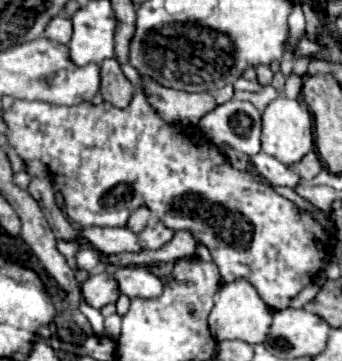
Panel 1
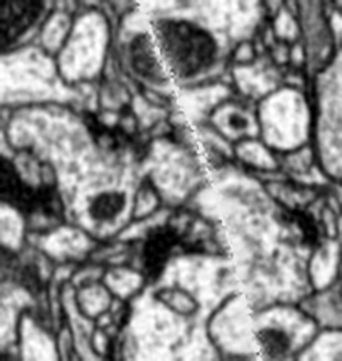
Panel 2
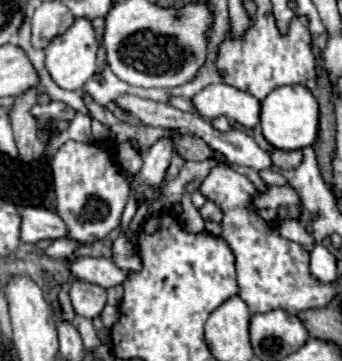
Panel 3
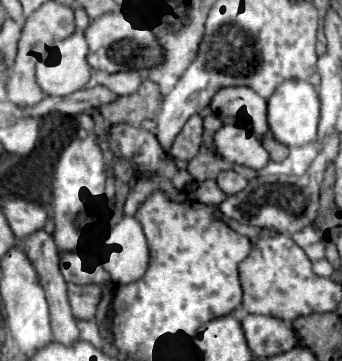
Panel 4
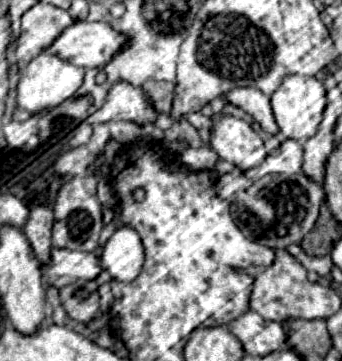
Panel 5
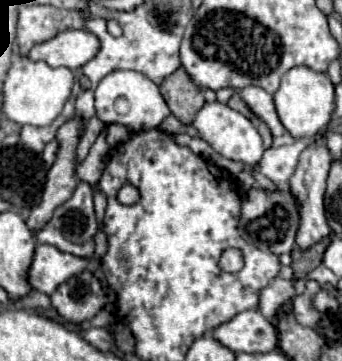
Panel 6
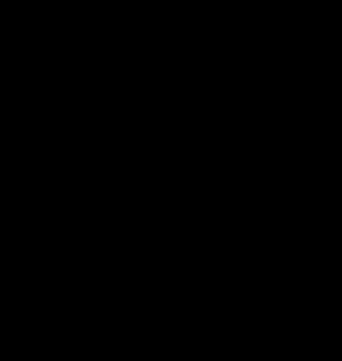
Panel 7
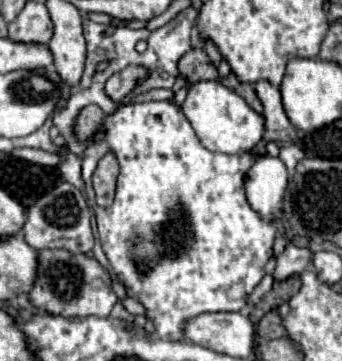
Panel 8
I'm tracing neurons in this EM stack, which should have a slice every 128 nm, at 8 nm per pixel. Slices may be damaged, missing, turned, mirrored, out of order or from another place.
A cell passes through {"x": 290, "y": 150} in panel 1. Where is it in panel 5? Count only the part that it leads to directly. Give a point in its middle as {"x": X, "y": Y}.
{"x": 299, "y": 105}

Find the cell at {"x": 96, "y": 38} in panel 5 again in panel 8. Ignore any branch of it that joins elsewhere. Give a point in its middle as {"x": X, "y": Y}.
{"x": 3, "y": 55}

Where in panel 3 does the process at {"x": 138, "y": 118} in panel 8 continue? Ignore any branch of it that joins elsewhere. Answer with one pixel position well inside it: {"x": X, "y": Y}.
{"x": 184, "y": 277}

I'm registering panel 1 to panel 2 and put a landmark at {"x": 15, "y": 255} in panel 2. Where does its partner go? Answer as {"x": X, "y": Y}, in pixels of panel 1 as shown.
{"x": 14, "y": 250}

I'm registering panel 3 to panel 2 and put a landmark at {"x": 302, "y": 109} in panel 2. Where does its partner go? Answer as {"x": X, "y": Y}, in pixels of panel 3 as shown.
{"x": 303, "y": 114}

